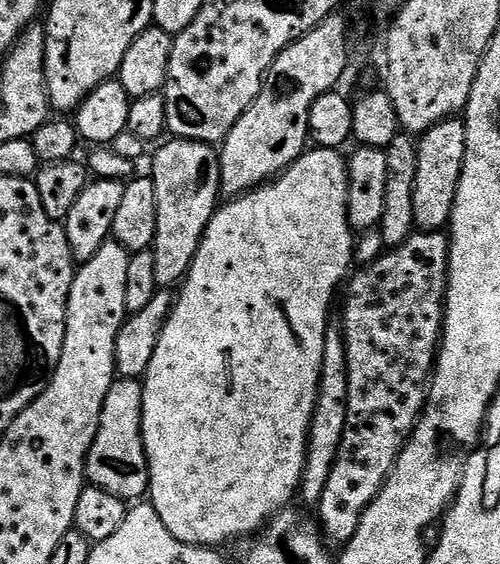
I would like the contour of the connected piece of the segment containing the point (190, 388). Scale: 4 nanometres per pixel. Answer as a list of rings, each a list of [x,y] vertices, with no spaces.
[[[308,149],[300,158],[295,159],[293,163],[280,172],[275,179],[267,182],[262,187],[256,188],[255,191],[248,192],[247,195],[242,195],[233,198],[231,201],[225,202],[223,206],[213,215],[210,225],[206,229],[204,238],[200,240],[200,248],[192,262],[192,268],[188,271],[188,277],[184,280],[178,291],[178,298],[175,300],[170,317],[166,321],[166,325],[162,329],[162,333],[158,337],[158,349],[154,349],[154,361],[150,361],[150,369],[144,374],[144,408],[142,409],[142,433],[144,434],[144,448],[146,449],[146,457],[148,458],[148,489],[150,492],[150,502],[152,508],[158,513],[158,517],[162,517],[162,525],[166,525],[166,529],[170,529],[170,533],[174,537],[178,537],[178,541],[190,543],[197,547],[219,548],[219,543],[228,543],[231,539],[240,539],[239,541],[247,540],[249,537],[255,536],[267,524],[268,520],[276,514],[282,507],[289,506],[297,498],[300,490],[300,478],[304,472],[304,462],[306,461],[306,449],[308,448],[308,430],[310,429],[310,421],[314,413],[314,405],[316,404],[316,394],[318,393],[318,381],[320,380],[320,370],[322,369],[322,349],[326,345],[326,329],[330,322],[328,310],[332,307],[332,298],[336,295],[336,290],[341,290],[342,284],[349,278],[350,270],[348,266],[352,263],[352,238],[354,232],[352,226],[348,224],[348,164],[345,156],[336,149]]]

